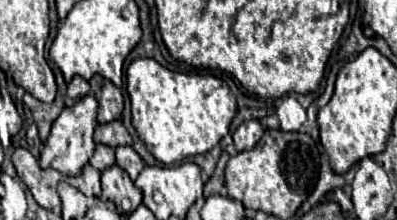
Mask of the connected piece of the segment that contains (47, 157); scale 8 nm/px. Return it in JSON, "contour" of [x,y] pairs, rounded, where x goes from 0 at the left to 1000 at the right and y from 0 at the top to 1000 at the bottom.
{"contour":[[[234,432],[209,441],[184,486],[164,486],[128,577],[123,632],[113,641],[113,668],[98,714],[98,750],[108,768],[139,768],[159,795],[179,795],[179,805],[199,795],[239,686],[239,650],[234,650],[234,595],[244,568],[239,523],[244,523],[244,459]]]}

